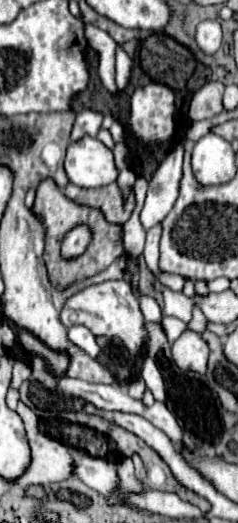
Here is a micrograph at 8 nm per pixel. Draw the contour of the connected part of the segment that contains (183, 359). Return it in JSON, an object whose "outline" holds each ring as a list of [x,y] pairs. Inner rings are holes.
{"outline":[[[186,329],[172,345],[172,357],[180,369],[190,369],[194,373],[206,373],[210,347],[200,333]]]}

